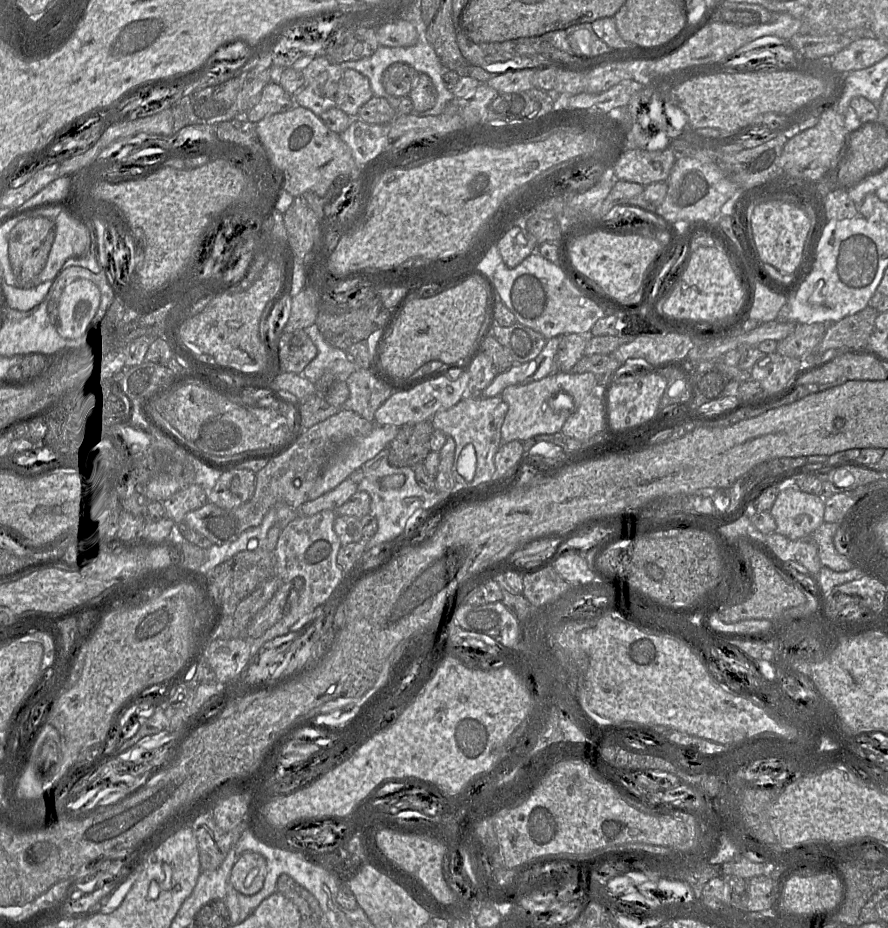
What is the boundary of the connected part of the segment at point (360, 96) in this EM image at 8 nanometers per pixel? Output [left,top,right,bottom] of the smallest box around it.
[336,69,373,117]

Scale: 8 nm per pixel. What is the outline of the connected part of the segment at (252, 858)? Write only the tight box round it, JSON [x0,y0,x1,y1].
[229,851,265,895]

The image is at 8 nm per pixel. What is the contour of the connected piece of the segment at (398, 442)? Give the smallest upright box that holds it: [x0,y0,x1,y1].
[386,420,433,467]

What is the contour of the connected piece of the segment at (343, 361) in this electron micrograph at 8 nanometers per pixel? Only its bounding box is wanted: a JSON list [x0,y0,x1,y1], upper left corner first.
[302,324,358,382]

